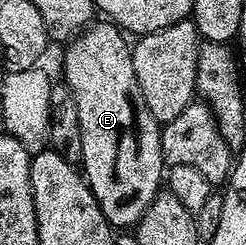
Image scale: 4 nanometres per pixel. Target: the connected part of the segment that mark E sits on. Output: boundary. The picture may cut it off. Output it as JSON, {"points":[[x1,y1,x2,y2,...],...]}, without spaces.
{"points":[[94,21,64,48,63,82,71,89,75,105,79,105,79,125,83,133,83,153,79,167,103,217,114,229,136,228,143,213,163,187,161,127,143,101,135,77,131,43,124,38,128,39,116,23]]}

